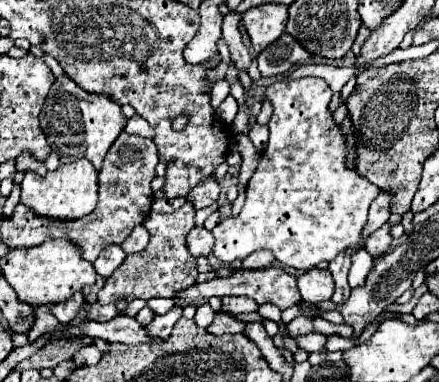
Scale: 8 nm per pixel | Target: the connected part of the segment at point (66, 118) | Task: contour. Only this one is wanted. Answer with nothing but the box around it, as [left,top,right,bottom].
[39,74,127,172]

